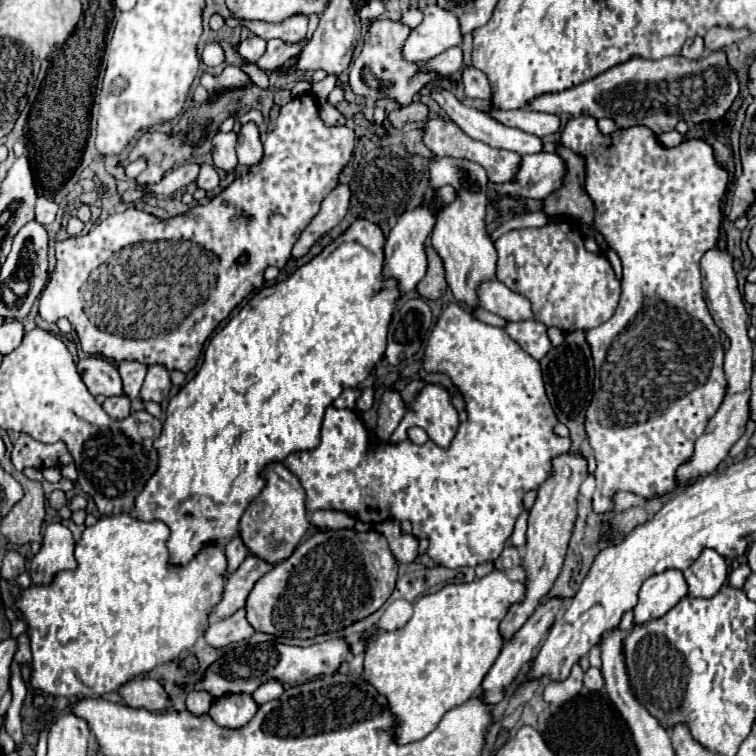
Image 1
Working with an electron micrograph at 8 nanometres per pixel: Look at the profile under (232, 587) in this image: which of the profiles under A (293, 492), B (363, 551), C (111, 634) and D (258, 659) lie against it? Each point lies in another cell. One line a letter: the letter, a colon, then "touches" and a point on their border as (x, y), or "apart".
A: touches (261, 558)
B: touches (256, 581)
C: touches (222, 595)
D: apart

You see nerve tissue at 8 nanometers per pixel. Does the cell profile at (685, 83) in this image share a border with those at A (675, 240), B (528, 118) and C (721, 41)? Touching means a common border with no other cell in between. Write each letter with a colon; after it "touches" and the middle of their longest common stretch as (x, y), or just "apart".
A: touches (640, 124)
B: touches (542, 112)
C: touches (715, 50)

